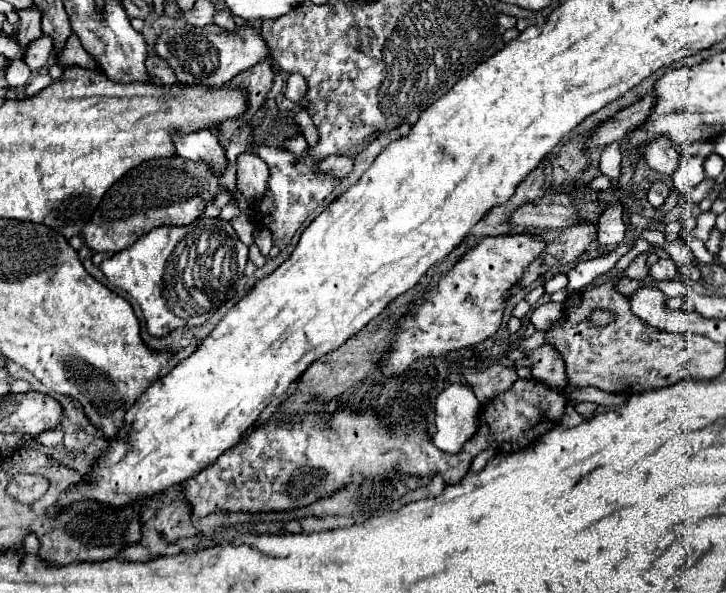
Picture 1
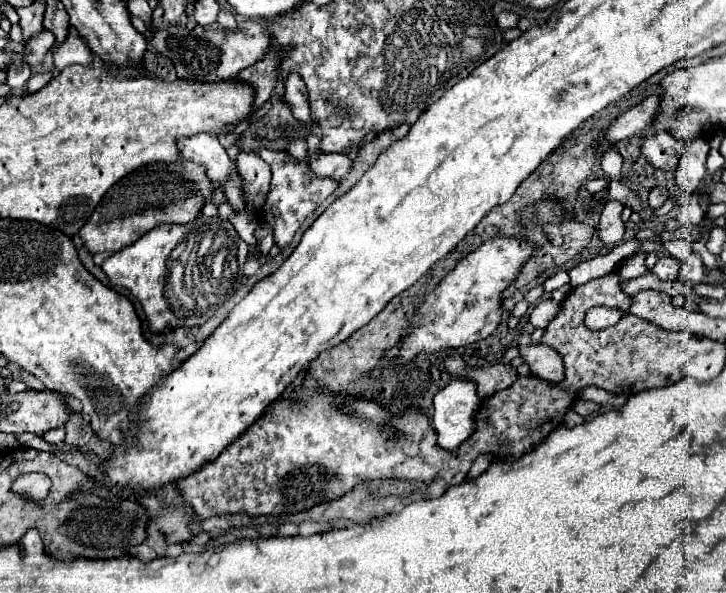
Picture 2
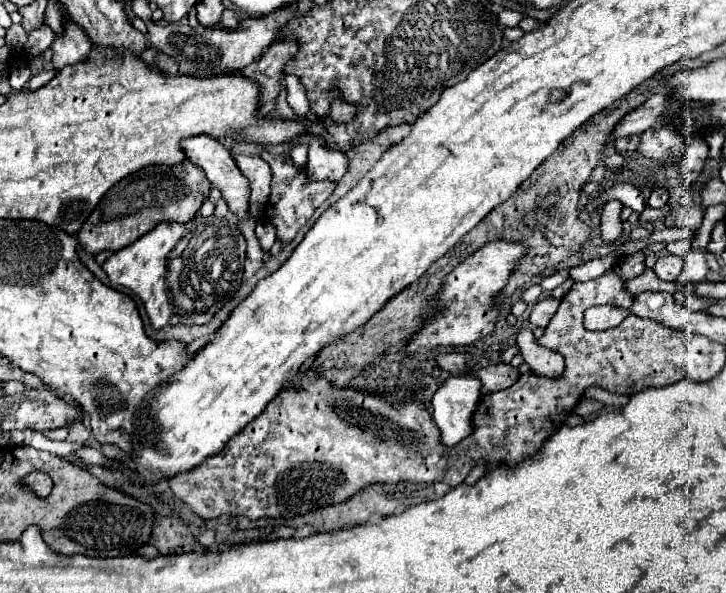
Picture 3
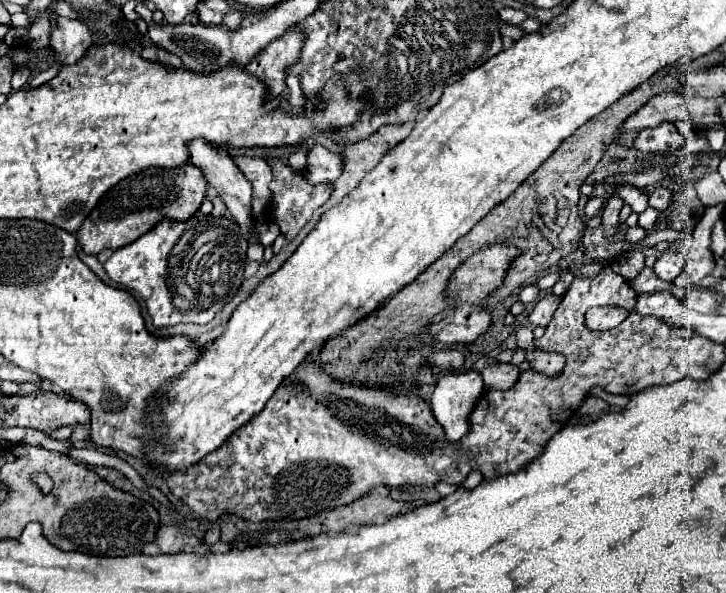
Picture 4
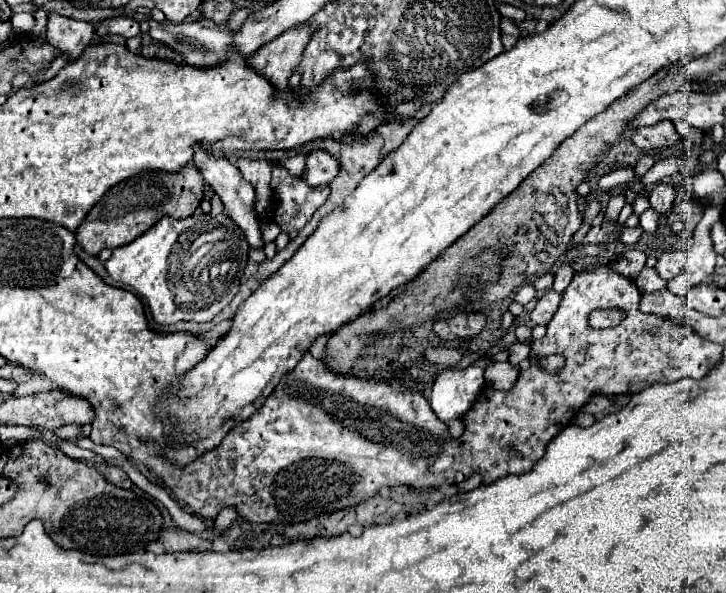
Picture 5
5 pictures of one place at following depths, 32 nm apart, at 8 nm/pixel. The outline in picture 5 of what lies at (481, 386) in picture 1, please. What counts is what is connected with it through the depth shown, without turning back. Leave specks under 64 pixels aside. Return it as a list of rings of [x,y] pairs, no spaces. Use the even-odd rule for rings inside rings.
[[[494,362],[486,368],[486,384],[498,388],[498,390],[510,390],[513,388],[519,374],[520,367],[510,362]]]

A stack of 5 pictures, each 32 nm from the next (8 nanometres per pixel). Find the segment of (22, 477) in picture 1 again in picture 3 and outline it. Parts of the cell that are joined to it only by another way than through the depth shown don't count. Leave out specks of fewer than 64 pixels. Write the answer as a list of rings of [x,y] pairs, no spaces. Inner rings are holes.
[[[32,472],[32,474],[26,478],[26,484],[28,484],[38,496],[42,496],[42,498],[46,498],[46,496],[50,494],[50,490],[52,490],[52,480],[50,480],[50,476],[44,474],[44,472]]]

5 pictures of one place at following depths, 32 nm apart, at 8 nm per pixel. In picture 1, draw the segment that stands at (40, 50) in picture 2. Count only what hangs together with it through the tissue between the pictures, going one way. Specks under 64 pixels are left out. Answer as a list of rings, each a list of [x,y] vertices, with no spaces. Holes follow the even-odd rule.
[[[42,34],[38,40],[30,42],[24,50],[24,62],[30,66],[30,70],[38,70],[48,62],[48,56],[54,48],[54,42],[48,34]]]

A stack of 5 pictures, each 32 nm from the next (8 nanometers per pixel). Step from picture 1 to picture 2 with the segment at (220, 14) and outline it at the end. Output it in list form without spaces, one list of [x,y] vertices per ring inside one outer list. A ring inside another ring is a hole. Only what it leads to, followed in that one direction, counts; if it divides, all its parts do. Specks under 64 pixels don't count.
[[[222,10],[222,14],[218,16],[218,24],[224,30],[236,30],[236,16],[232,10]]]

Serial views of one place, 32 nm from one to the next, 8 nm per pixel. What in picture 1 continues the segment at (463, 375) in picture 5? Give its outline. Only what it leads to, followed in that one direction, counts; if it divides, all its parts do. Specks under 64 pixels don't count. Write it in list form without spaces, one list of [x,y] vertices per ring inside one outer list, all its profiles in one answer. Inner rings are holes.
[[[450,384],[436,398],[436,448],[456,454],[478,430],[480,402],[470,384]]]

